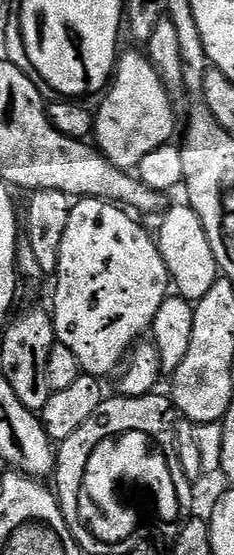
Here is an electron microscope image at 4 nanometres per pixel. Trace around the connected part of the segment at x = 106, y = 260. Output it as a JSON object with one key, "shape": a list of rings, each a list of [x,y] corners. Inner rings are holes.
{"shape":[[[78,198],[71,209],[71,217],[67,217],[67,233],[63,233],[63,245],[59,245],[59,265],[55,272],[57,288],[53,291],[53,307],[51,306],[53,324],[57,334],[57,342],[67,345],[67,349],[71,349],[71,353],[75,353],[75,358],[79,360],[82,372],[87,375],[106,377],[105,375],[111,374],[118,366],[117,371],[126,362],[134,344],[144,336],[141,334],[144,331],[146,334],[152,328],[155,313],[159,313],[159,305],[163,305],[163,301],[171,291],[169,270],[163,261],[160,249],[157,248],[156,238],[152,234],[148,235],[132,217],[134,218],[128,210],[122,209],[116,203],[108,203],[106,199]]]}

